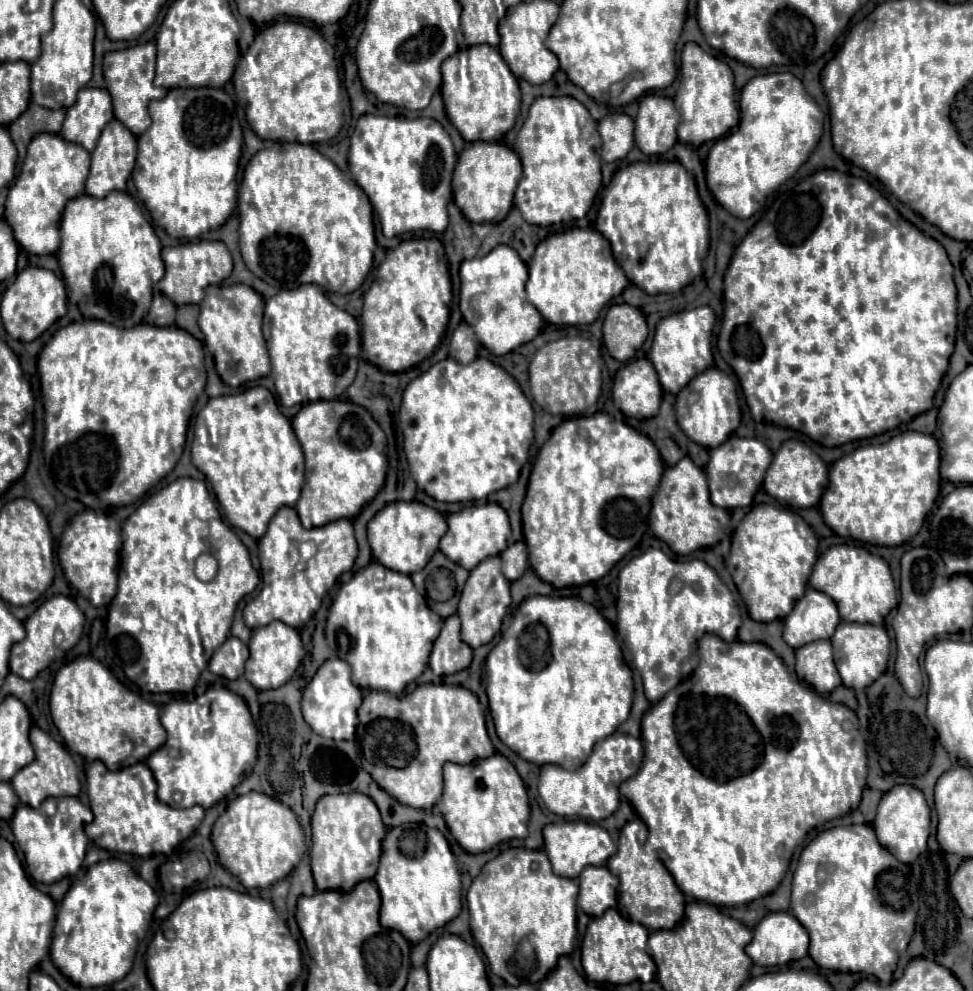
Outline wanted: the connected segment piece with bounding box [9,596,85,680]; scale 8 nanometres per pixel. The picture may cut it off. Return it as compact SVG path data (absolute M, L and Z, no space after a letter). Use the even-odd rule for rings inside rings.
M52 596L24 622L26 638L15 644L11 649L10 672L24 678L24 680L34 680L38 676L38 672L48 668L58 658L58 654L66 654L70 648L74 648L78 644L84 624L84 614L72 598Z

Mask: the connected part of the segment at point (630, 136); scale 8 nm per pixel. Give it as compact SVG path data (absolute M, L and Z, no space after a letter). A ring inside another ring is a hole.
M610 114L598 122L602 136L602 160L616 162L626 158L634 144L634 120L626 114Z

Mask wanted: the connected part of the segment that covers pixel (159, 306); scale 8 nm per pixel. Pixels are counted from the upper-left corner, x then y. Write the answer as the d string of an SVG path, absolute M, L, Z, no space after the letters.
M156 294L150 312L146 314L144 322L152 324L152 326L172 326L174 324L174 316L176 316L176 304L168 298L164 298L164 294Z

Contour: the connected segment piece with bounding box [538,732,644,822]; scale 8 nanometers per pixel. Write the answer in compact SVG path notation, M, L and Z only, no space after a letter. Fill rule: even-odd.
M612 734L604 740L600 740L594 746L594 752L590 758L574 772L556 766L556 764L546 764L542 766L540 772L540 782L538 782L538 792L546 804L546 808L558 816L580 816L592 822L604 820L612 816L618 808L620 802L620 792L618 786L634 776L640 768L644 750L642 742L638 738L632 738L630 734Z

